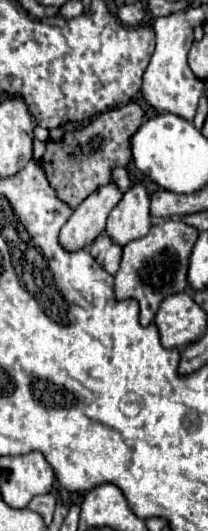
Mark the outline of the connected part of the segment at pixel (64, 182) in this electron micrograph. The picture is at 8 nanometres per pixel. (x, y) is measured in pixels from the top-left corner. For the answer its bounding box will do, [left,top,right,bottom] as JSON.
[41,103,143,209]

